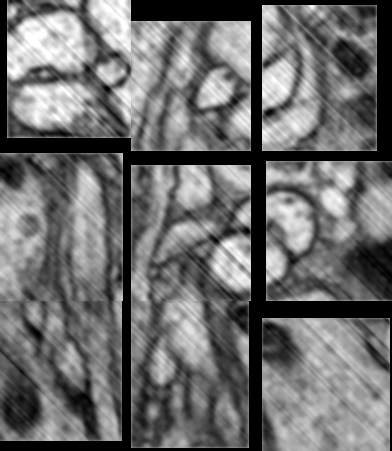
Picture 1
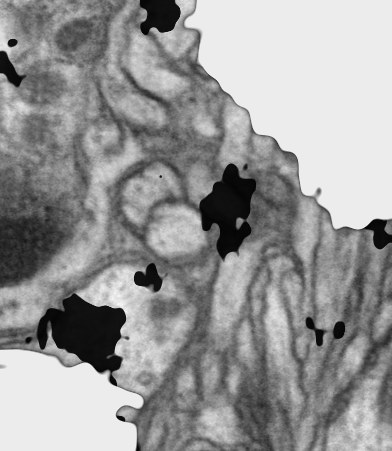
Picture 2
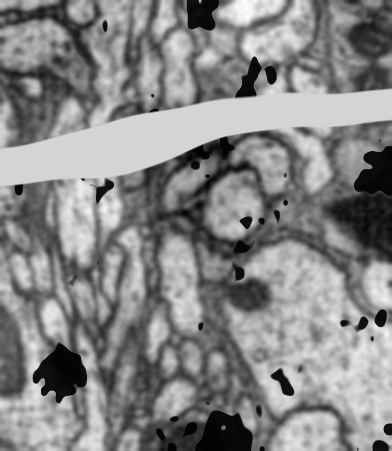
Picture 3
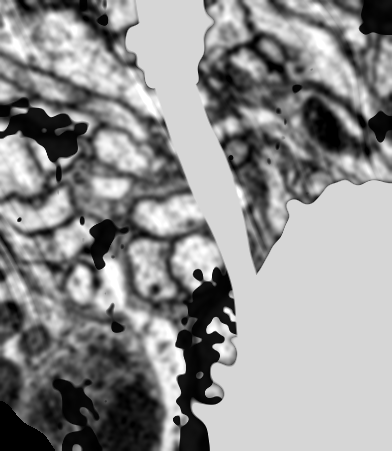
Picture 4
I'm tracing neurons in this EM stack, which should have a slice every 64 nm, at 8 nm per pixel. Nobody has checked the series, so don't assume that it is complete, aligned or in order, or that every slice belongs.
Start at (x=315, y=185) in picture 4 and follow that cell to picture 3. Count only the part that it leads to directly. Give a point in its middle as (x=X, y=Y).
(x=114, y=257)

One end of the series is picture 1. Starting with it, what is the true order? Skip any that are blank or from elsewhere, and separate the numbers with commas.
1, 3, 2, 4

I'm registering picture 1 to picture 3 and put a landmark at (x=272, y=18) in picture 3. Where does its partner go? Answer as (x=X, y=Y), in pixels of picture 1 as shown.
(x=283, y=106)

